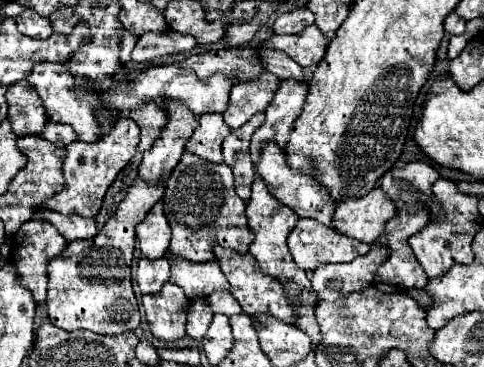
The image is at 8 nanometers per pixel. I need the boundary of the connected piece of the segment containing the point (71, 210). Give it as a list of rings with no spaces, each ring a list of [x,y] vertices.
[[[119,118],[115,124],[115,130],[107,138],[101,138],[97,142],[73,142],[66,146],[67,154],[63,162],[63,175],[65,178],[64,189],[53,198],[38,205],[37,209],[50,209],[61,214],[79,214],[85,218],[93,218],[103,204],[103,196],[107,188],[117,178],[119,170],[127,166],[127,162],[137,152],[139,144],[139,128],[129,118]]]

